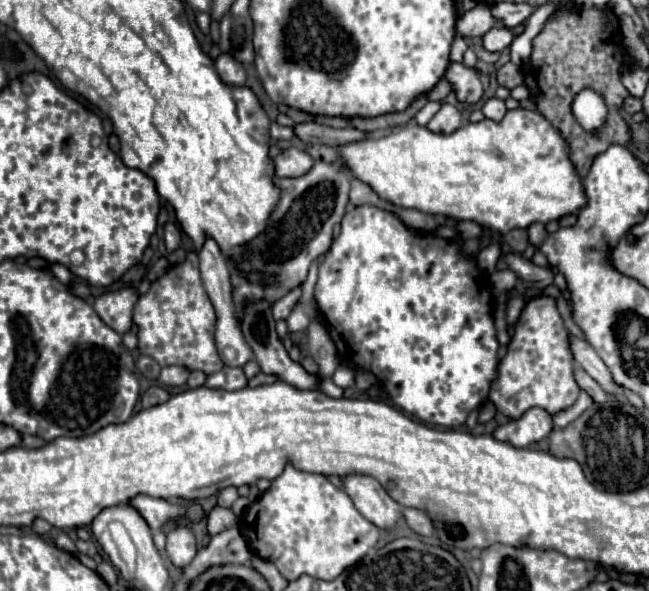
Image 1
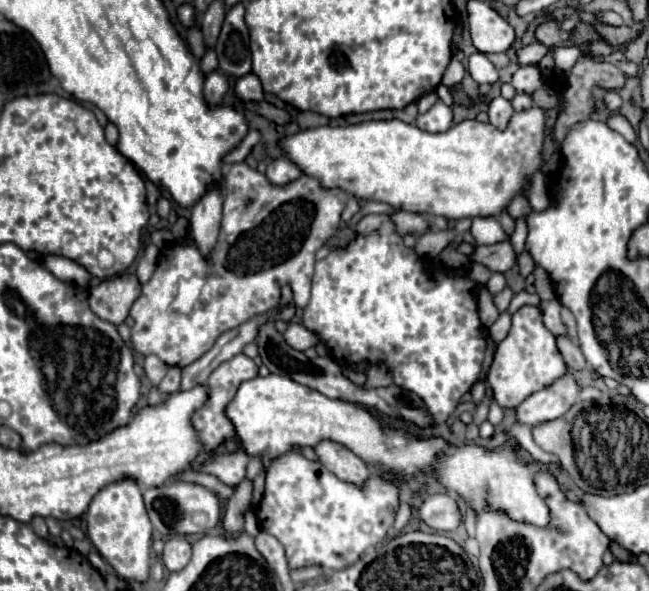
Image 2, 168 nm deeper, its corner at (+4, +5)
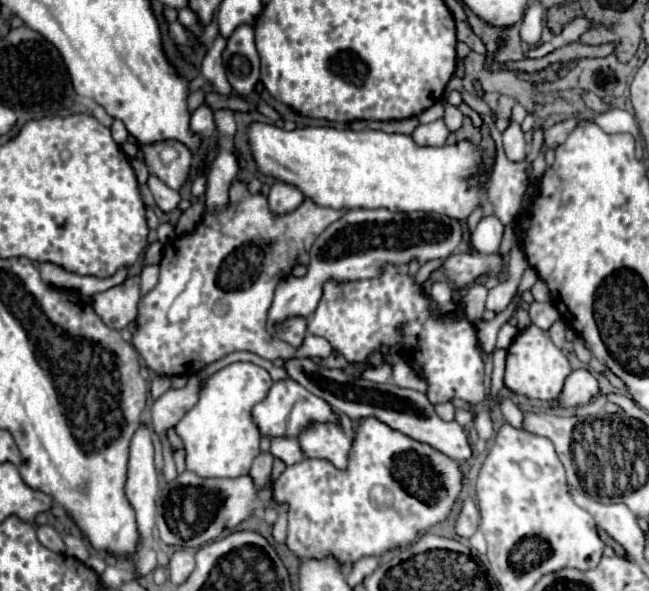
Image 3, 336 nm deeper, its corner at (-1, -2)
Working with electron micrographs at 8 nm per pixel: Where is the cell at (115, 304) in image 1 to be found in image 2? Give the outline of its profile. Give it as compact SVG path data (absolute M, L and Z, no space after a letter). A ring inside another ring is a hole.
M123 274L111 280L103 280L99 286L91 288L89 306L99 318L111 324L121 324L125 322L131 304L139 294L141 294L141 284L137 276Z

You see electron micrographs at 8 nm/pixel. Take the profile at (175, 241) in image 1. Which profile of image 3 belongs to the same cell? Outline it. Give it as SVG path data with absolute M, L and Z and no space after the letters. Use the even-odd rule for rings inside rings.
M150 175L148 177L148 187L150 187L150 191L152 191L152 195L154 195L154 201L156 201L156 205L162 209L162 211L172 211L174 207L178 207L178 203L180 203L180 193L178 191L174 191L174 189L170 189L166 183L162 183L158 177L154 177L154 175Z

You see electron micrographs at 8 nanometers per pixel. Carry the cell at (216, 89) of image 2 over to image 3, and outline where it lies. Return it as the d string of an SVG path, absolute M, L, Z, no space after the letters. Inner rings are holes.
M200 105L192 117L190 117L190 131L194 135L200 135L200 137L212 137L214 135L214 111L206 105Z

